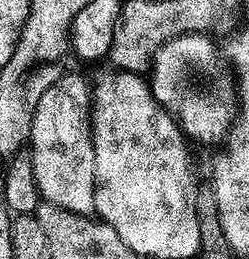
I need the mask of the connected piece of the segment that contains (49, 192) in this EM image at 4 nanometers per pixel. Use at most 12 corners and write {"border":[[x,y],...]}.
{"border":[[89,91],[38,97],[28,143],[39,198],[95,216]]}

